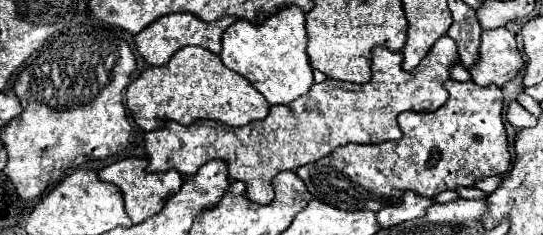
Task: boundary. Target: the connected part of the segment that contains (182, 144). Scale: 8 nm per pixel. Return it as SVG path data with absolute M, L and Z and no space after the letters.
M441 37L431 53L419 63L419 67L411 73L401 69L403 53L391 53L385 47L373 49L373 79L365 85L353 85L353 83L339 83L333 79L325 79L323 83L315 83L311 91L299 99L295 99L289 105L275 105L271 107L269 115L261 121L253 121L245 127L227 127L217 121L197 121L189 127L183 127L179 123L167 121L161 129L145 133L145 151L149 157L147 169L149 171L169 171L175 169L183 175L195 175L201 165L205 165L211 159L221 159L227 163L229 179L245 183L245 197L259 205L269 205L269 187L273 185L273 179L281 171L295 171L301 165L313 163L327 153L331 153L335 147L345 143L383 143L401 139L401 129L395 117L403 111L437 111L449 97L443 83L449 79L449 69L453 63L457 63L457 45L453 45L451 37Z

